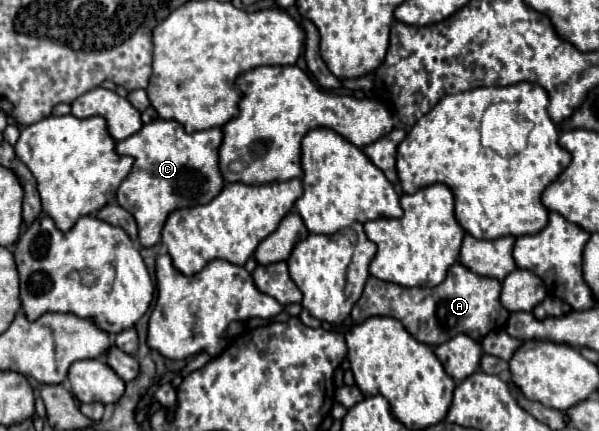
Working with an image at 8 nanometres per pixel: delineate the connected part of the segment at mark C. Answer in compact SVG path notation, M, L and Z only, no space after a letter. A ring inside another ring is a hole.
M156 119L144 125L136 135L116 143L118 155L134 157L130 175L116 191L116 201L136 219L142 247L152 247L160 241L164 221L172 209L190 207L192 203L208 203L208 199L224 187L216 167L216 147L220 147L220 139L222 131L218 127L186 133L176 121Z

